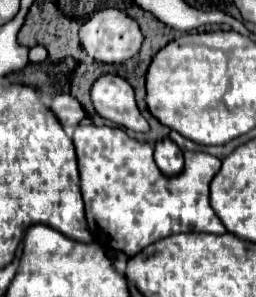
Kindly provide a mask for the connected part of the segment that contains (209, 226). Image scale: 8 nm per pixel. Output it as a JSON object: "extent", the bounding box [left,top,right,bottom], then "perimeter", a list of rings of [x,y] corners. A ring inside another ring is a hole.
{"extent":[74,126,224,256],"perimeter":[[[78,126],[74,130],[74,146],[78,154],[80,170],[80,188],[86,204],[88,228],[96,242],[106,248],[126,252],[128,256],[138,254],[144,246],[182,232],[210,232],[224,234],[224,224],[216,218],[216,212],[210,206],[210,182],[218,174],[222,162],[206,152],[186,152],[186,166],[178,176],[164,176],[154,164],[154,148],[148,142],[134,140],[126,136],[122,128],[116,126]]]}

